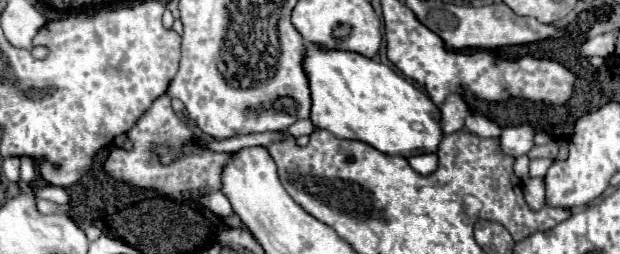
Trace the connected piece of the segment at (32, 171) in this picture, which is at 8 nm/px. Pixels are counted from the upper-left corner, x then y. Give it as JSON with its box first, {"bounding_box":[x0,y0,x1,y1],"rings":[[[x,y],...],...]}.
{"bounding_box":[20,156,36,184],"rings":[[[23,156],[20,158],[20,162],[20,170],[22,170],[20,180],[30,184],[30,182],[34,180],[34,176],[36,176],[36,166],[34,166],[34,160],[32,160],[32,158],[28,158],[28,156]]]}

